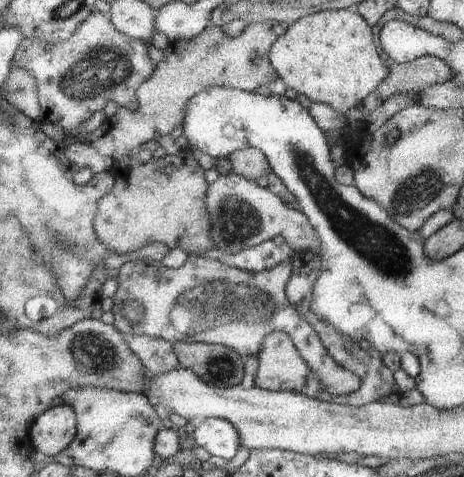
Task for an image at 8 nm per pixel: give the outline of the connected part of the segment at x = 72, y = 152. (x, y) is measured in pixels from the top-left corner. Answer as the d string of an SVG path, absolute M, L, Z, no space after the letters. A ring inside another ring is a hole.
M73 140L63 143L65 155L77 168L90 168L94 174L110 171L115 165L113 157L107 157L94 150L89 142Z

